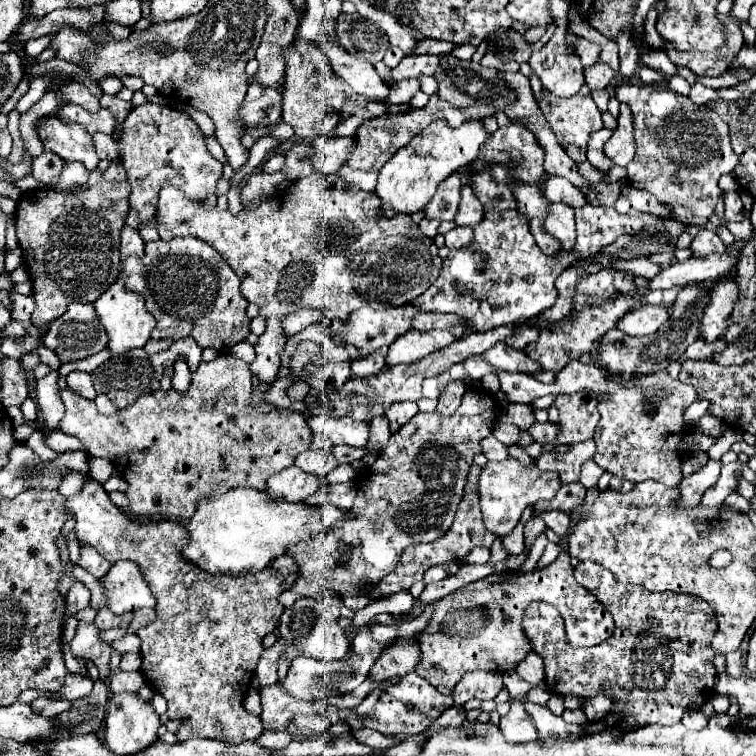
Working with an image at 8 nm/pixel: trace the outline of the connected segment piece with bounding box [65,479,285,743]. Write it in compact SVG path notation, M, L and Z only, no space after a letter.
M87 479L83 489L77 495L65 499L65 513L75 519L75 535L81 545L95 547L105 559L135 561L153 595L157 599L157 619L147 627L137 631L141 639L141 673L145 675L149 687L161 693L167 699L167 715L169 719L187 717L189 721L181 725L177 731L177 741L185 741L189 737L207 737L221 739L227 743L243 743L249 739L257 739L263 733L261 719L247 713L243 707L243 699L251 687L251 677L255 675L259 657L263 653L263 637L273 633L279 625L279 617L283 613L283 605L279 603L279 595L283 593L285 577L273 567L245 573L239 577L233 575L211 575L187 561L177 557L177 541L181 541L181 525L171 521L135 521L129 519L119 507L109 501L107 491L93 479Z

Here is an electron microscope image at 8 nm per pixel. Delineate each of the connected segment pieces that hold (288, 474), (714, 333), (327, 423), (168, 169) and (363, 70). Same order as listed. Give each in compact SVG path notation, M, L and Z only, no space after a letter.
M295 465L289 469L283 469L281 473L269 477L267 481L267 495L271 501L305 501L305 497L313 495L323 481L319 477L313 477Z
M733 279L719 281L711 293L711 303L705 309L699 327L699 337L705 343L713 343L725 333L727 315L731 313L735 301L737 301L737 283Z
M317 415L307 421L313 433L323 433L327 435L333 443L343 443L351 447L363 447L367 437L369 437L369 425L365 421L353 421L351 417L325 417Z
M155 103L131 109L123 121L119 153L127 171L127 181L133 187L129 205L139 213L141 223L149 223L153 219L157 211L157 195L163 185L173 183L179 189L189 191L189 197L195 201L205 201L207 195L215 191L215 183L223 173L223 165L207 151L197 123L177 109L159 107Z
M325 41L319 43L319 47L327 53L333 71L351 85L351 89L367 99L373 101L385 101L389 95L389 89L383 85L381 77L373 69L369 61L361 61L345 51L345 47L339 41Z

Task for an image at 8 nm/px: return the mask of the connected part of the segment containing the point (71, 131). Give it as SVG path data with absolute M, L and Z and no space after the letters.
M57 115L45 117L45 121L39 125L39 137L45 149L53 151L65 161L81 161L87 169L95 169L99 163L93 139L79 123L61 121Z

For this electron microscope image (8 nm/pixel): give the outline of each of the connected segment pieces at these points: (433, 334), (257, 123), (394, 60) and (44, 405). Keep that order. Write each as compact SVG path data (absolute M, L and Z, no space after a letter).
M417 329L405 331L393 345L389 347L387 365L399 365L399 363L417 363L425 355L443 349L445 345L451 345L455 337L449 331L427 331L421 333Z
M255 81L249 85L249 91L239 107L239 117L243 127L267 127L281 121L281 93L277 89L259 89Z
M389 47L387 49L387 53L385 53L385 57L383 57L383 63L387 65L387 67L395 67L401 59L403 59L403 51L399 49L399 47Z
M51 371L43 379L37 381L37 405L39 405L39 417L43 423L45 431L53 431L59 423L59 419L65 413L65 407L59 399L59 389L57 389L57 371Z

